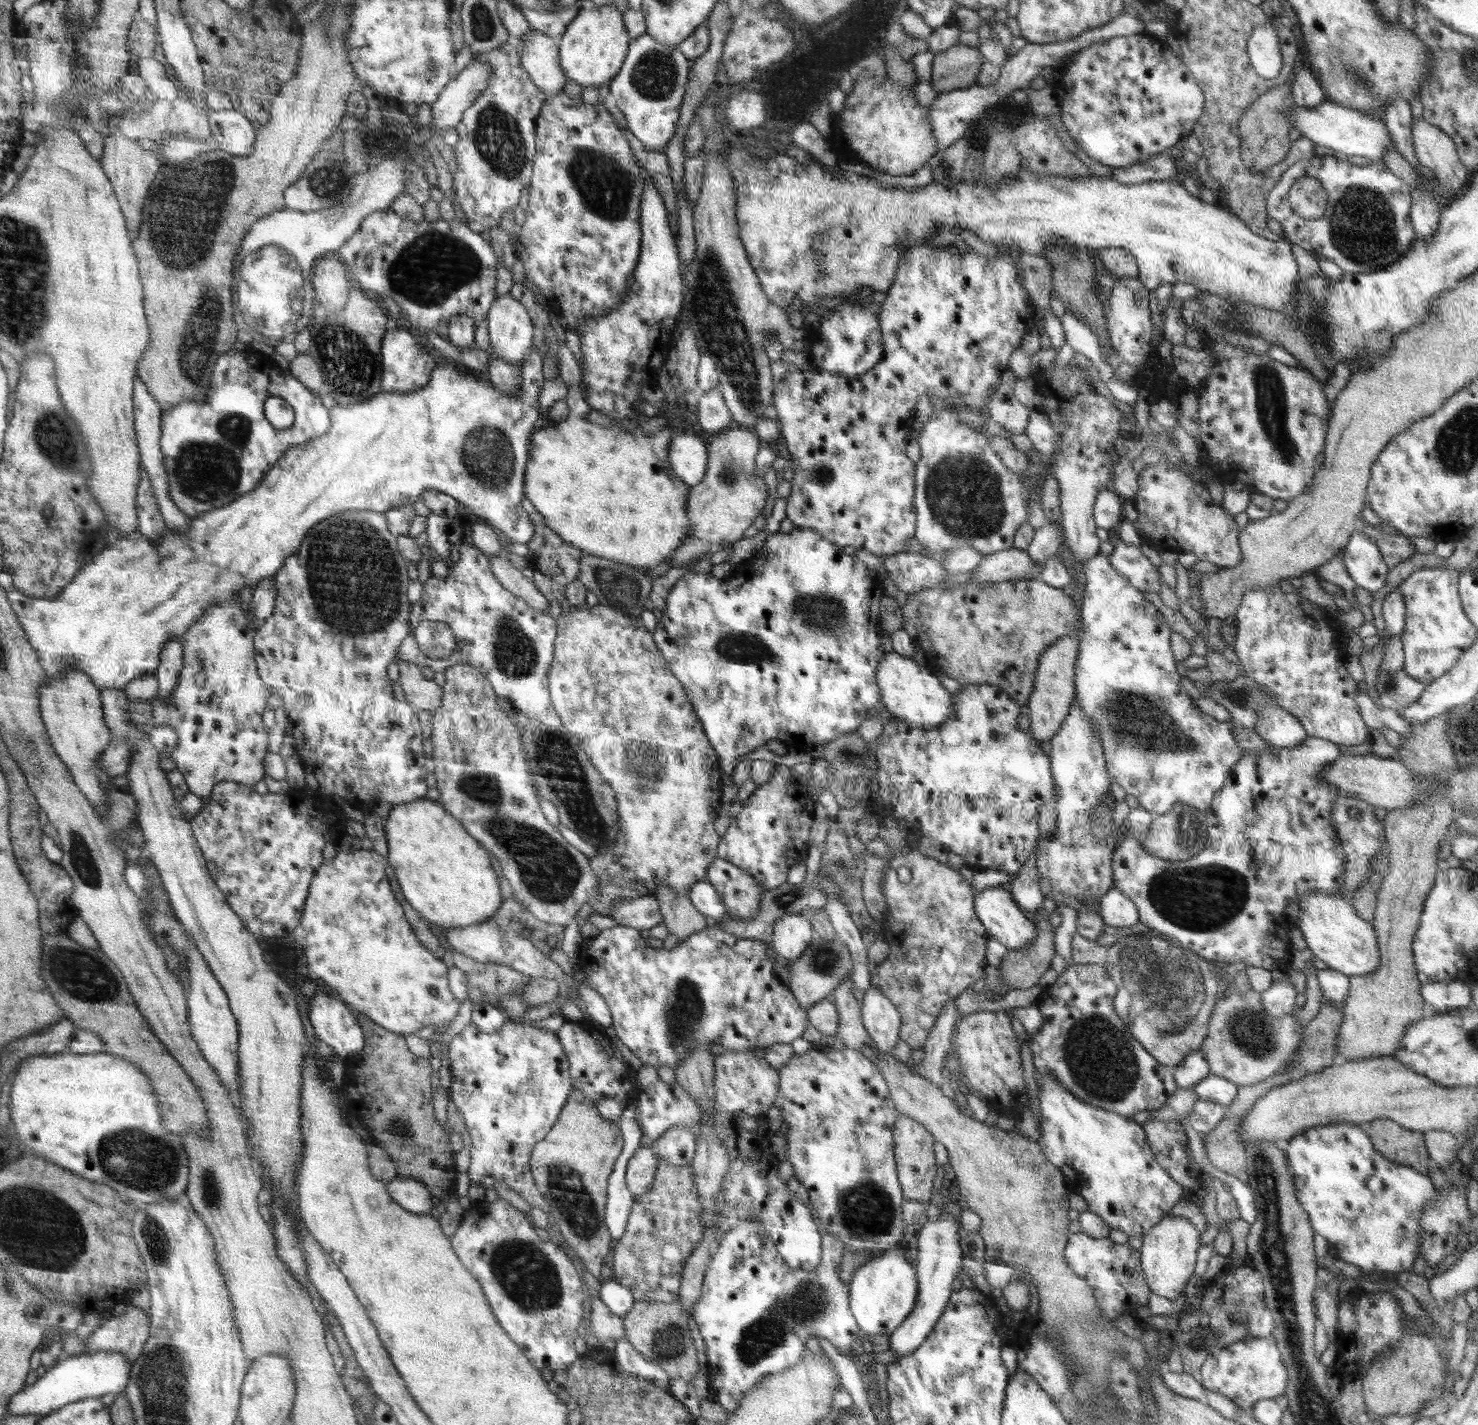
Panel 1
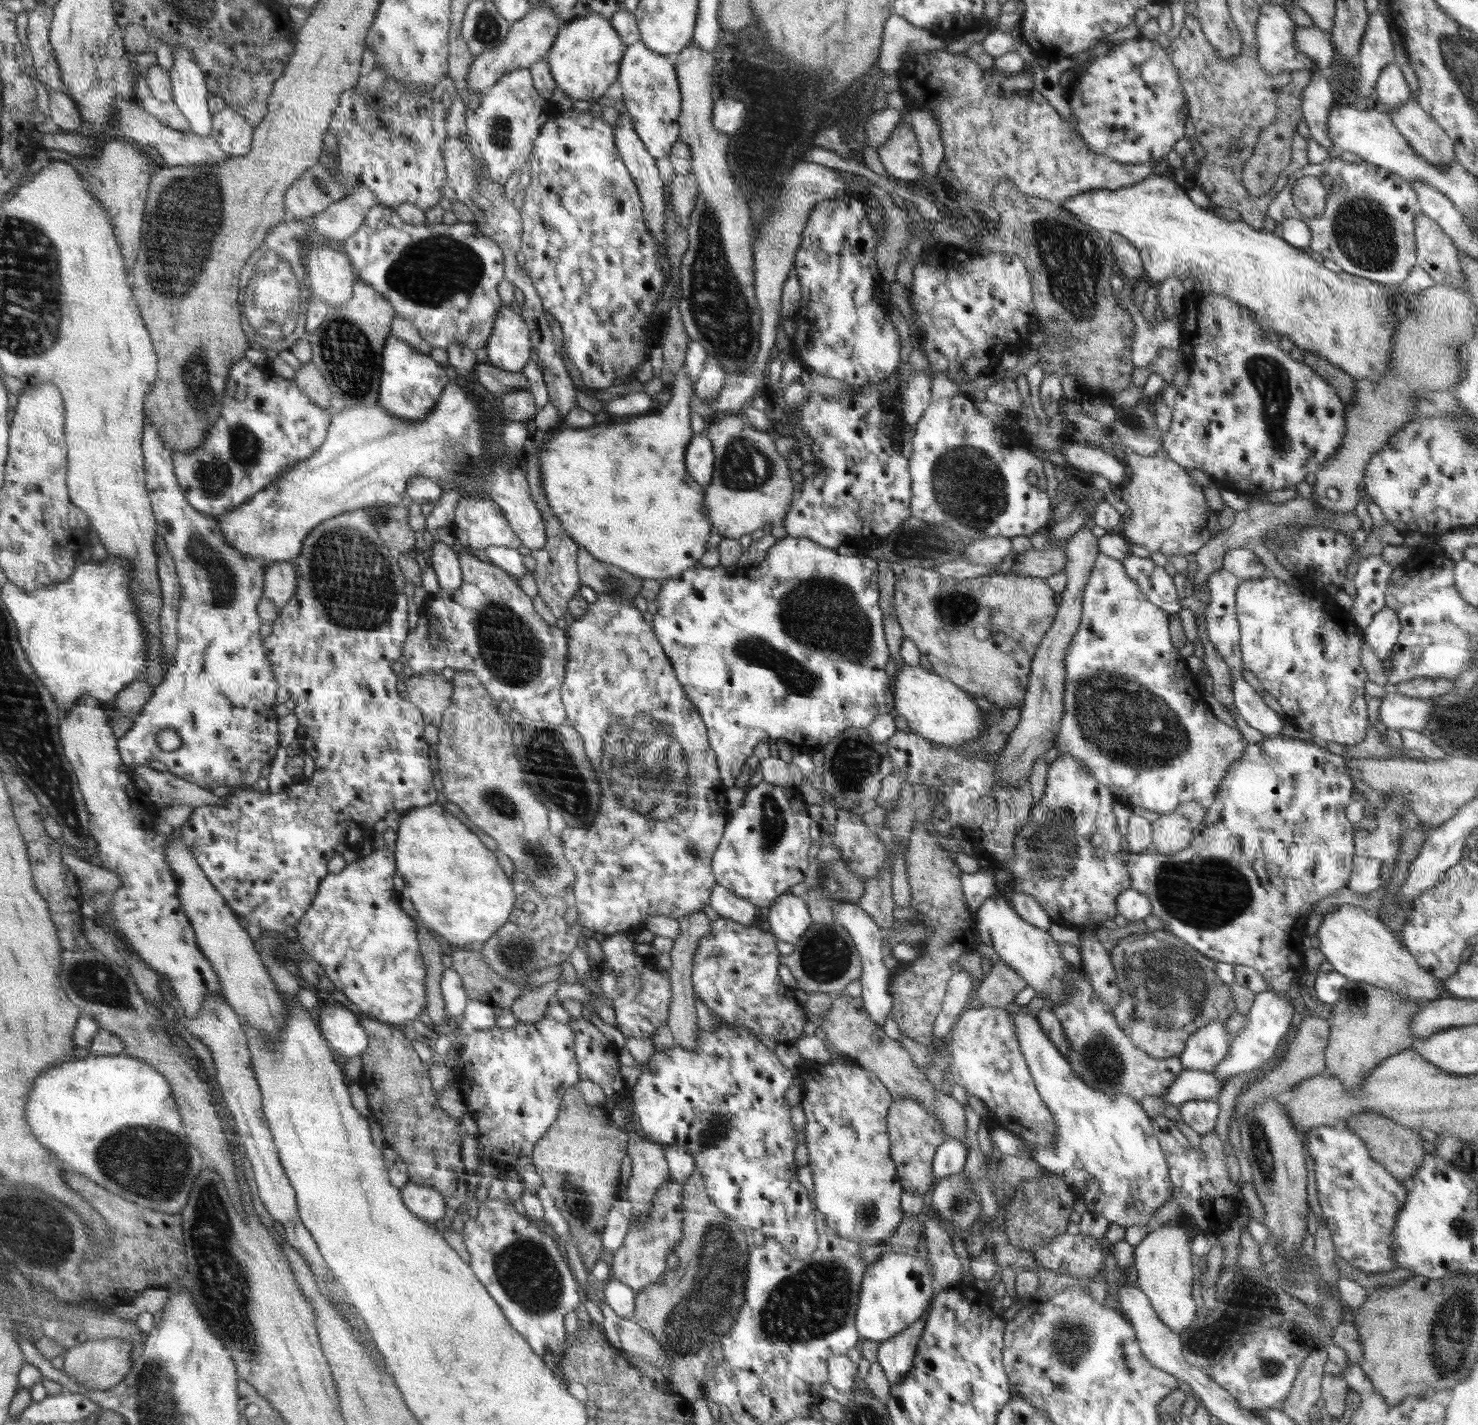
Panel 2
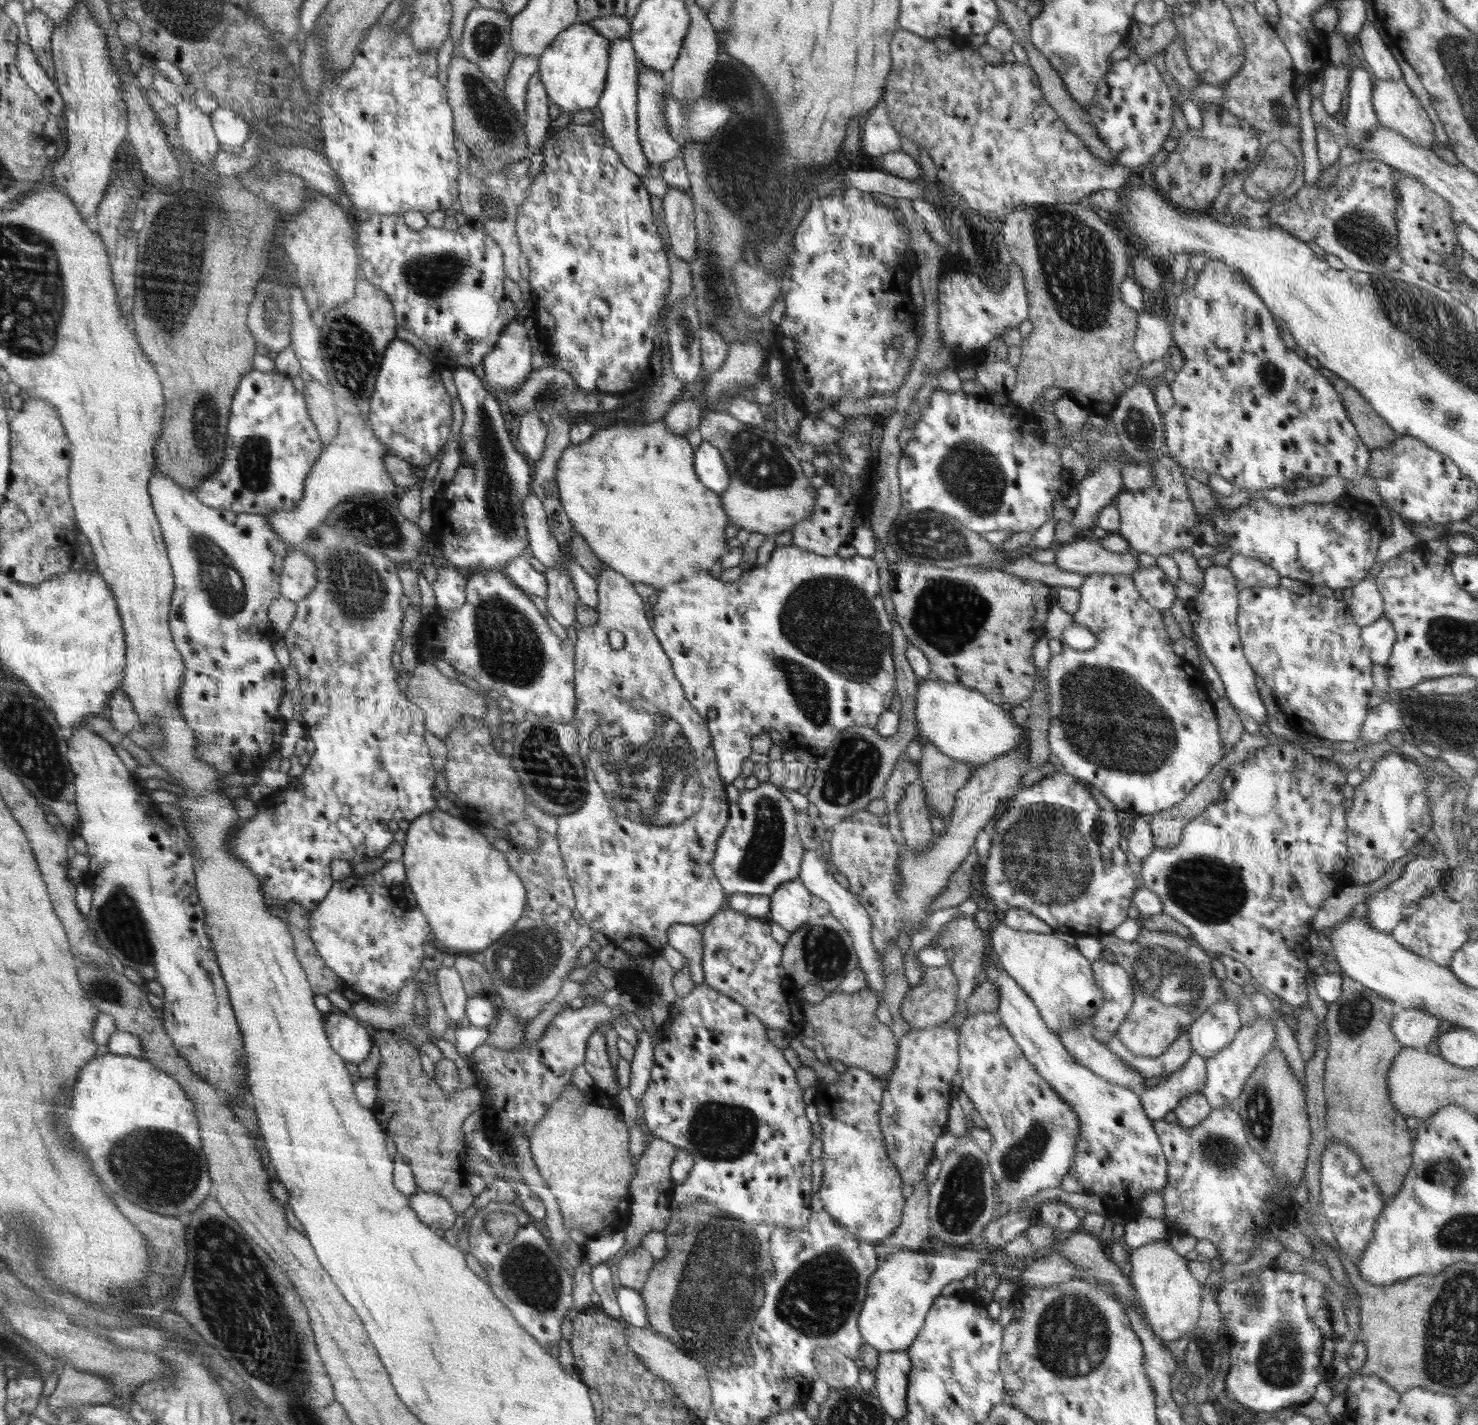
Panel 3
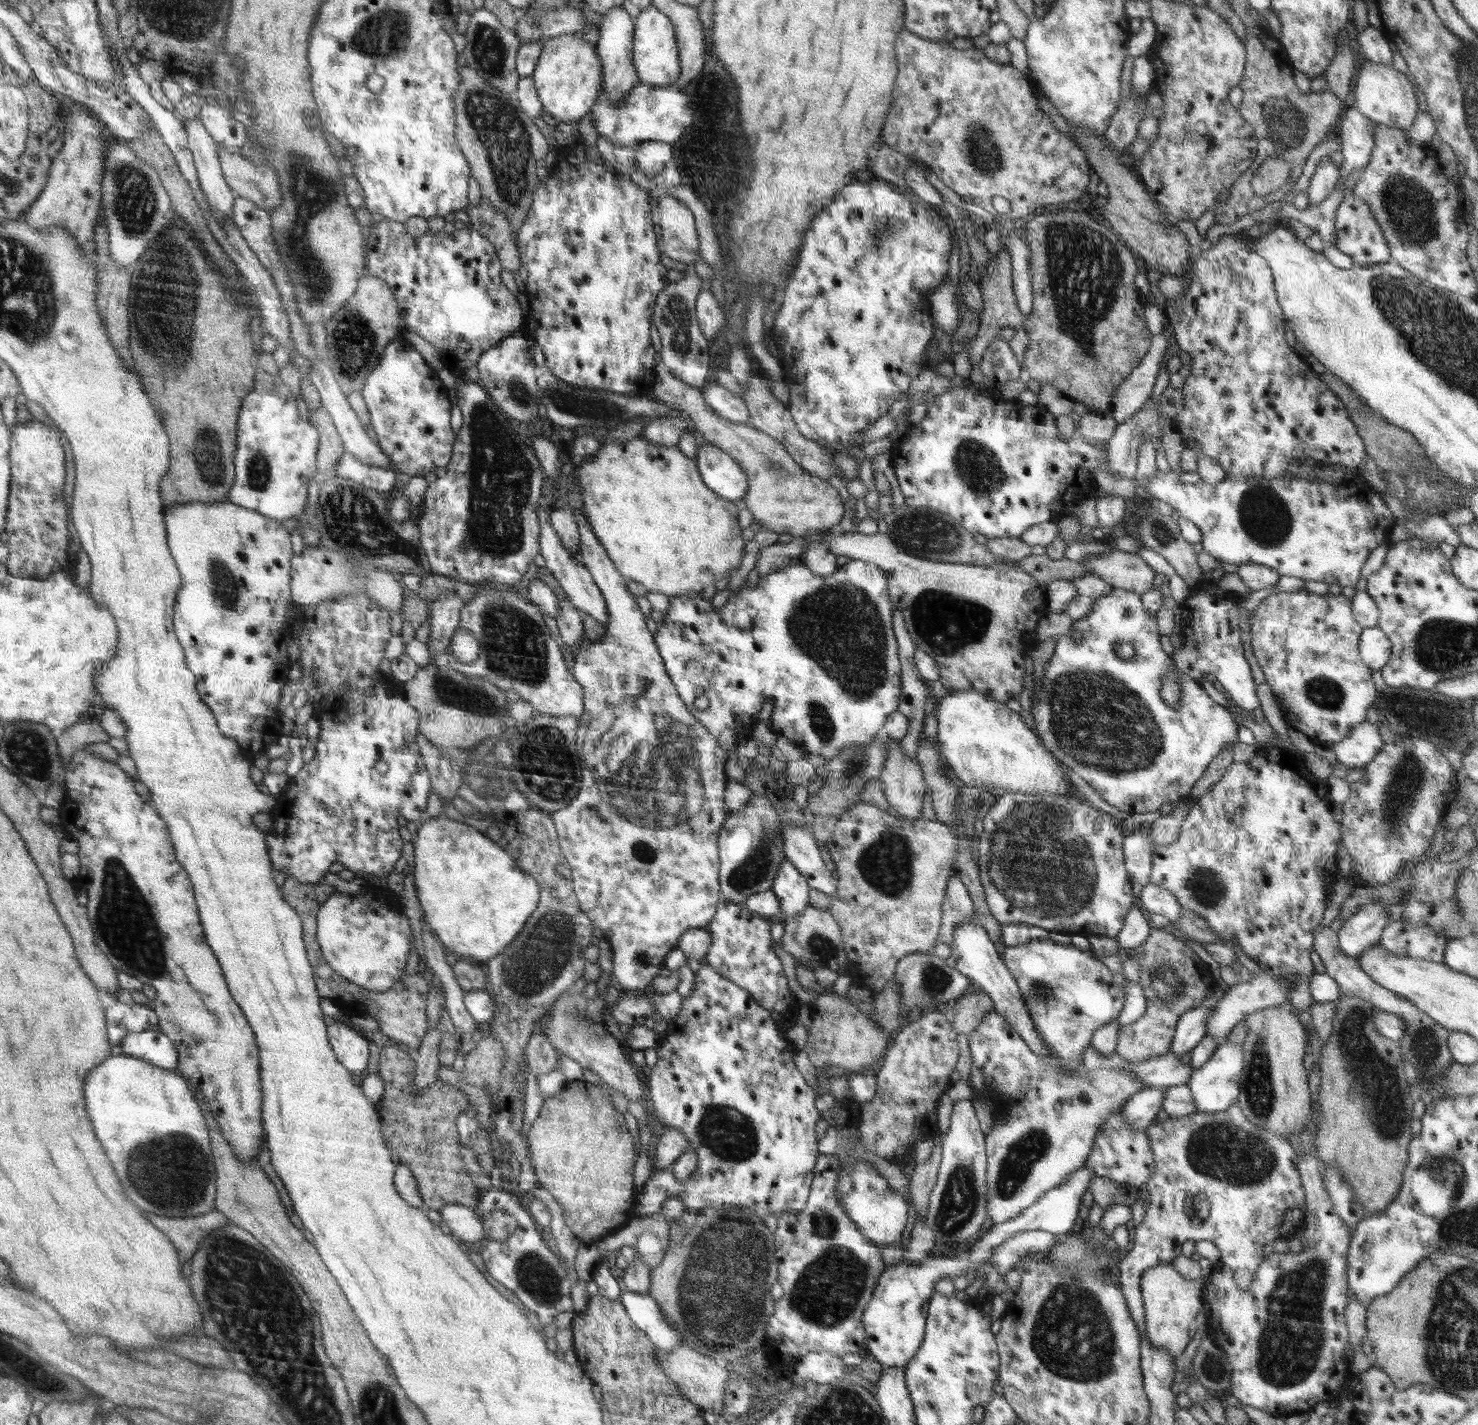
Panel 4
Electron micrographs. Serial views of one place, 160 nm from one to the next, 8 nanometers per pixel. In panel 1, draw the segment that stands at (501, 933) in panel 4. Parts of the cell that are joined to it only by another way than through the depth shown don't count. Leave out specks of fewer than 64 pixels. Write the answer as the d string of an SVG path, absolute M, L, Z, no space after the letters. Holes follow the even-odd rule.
M420 798L394 805L384 830L388 864L394 869L405 899L424 919L448 930L478 925L498 912L502 896L490 854L438 802Z

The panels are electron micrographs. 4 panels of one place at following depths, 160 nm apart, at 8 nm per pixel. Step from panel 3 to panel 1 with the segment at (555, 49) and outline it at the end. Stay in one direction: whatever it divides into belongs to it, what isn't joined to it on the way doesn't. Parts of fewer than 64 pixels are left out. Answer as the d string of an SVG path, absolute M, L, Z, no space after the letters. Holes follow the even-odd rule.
M613 6L582 7L559 38L558 57L564 76L583 89L599 88L614 80L627 59L632 42L624 14Z

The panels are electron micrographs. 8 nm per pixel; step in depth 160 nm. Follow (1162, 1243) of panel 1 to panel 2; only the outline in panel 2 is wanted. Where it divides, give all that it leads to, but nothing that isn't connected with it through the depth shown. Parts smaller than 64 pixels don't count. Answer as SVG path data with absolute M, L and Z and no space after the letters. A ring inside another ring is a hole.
M1180 1222L1177 1226L1158 1226L1152 1229L1147 1237L1134 1247L1134 1262L1136 1267L1136 1285L1150 1299L1153 1309L1157 1312L1158 1318L1169 1326L1175 1333L1180 1334L1186 1330L1198 1317L1199 1297L1196 1294L1197 1271L1192 1266L1191 1259L1191 1238L1187 1233L1187 1227L1193 1225L1188 1222Z

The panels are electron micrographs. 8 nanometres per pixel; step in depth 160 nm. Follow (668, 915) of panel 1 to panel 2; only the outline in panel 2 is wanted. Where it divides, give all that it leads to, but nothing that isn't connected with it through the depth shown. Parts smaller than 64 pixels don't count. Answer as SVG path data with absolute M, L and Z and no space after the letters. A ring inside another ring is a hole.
M704 908L695 913L677 919L680 925L679 935L673 940L670 952L672 966L669 970L669 980L672 986L670 1014L667 1025L672 1031L674 1043L684 1050L693 1050L698 1039L696 1030L696 1008L694 1008L694 990L692 988L691 974L694 966L695 954L698 952L699 941L711 930L711 920Z

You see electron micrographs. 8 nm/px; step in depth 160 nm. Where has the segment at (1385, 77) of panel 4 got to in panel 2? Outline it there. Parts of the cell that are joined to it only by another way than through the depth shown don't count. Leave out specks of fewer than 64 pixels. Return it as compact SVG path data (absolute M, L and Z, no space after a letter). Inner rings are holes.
M1410 98L1402 107L1389 110L1388 116L1416 154L1436 165L1455 161L1455 146L1450 137L1418 102Z

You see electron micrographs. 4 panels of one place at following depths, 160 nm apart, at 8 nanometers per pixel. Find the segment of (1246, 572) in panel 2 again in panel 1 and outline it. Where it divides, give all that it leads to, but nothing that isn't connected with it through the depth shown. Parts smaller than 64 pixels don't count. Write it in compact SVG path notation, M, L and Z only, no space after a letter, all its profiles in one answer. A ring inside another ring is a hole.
M1168 461L1159 462L1154 466L1147 465L1147 467L1142 470L1138 475L1138 484L1139 489L1132 502L1138 512L1138 520L1135 521L1134 524L1135 527L1138 528L1141 538L1143 540L1159 550L1175 552L1178 554L1181 552L1194 553L1194 555L1198 557L1198 561L1208 561L1214 565L1217 565L1219 568L1240 566L1242 553L1240 553L1240 546L1238 545L1239 527L1235 522L1235 518L1233 516L1230 516L1228 511L1226 511L1221 506L1221 504L1215 503L1212 500L1206 484L1202 483L1201 481L1194 481L1194 479L1184 473L1184 471L1176 469L1175 465Z

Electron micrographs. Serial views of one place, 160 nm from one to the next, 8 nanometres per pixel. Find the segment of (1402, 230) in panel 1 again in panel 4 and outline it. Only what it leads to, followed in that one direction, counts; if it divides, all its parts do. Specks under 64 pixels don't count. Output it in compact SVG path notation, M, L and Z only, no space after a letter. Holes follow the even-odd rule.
M1351 193L1342 199L1336 211L1335 227L1337 236L1335 247L1340 252L1348 254L1354 263L1362 266L1370 266L1392 260L1388 243L1370 207L1356 195Z

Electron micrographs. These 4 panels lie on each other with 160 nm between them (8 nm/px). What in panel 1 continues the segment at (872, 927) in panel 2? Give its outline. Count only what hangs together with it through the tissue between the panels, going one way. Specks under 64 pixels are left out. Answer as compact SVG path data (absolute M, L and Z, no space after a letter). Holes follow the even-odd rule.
M871 984L862 1001L863 1026L879 1052L892 1052L899 1038L901 1018L898 1010Z

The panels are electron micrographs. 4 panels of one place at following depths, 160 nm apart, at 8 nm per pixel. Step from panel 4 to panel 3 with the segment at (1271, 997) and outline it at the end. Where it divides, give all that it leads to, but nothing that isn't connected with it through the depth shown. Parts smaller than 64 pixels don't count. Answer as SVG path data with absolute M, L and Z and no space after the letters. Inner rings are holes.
M1226 998L1214 1004L1190 1025L1190 1047L1202 1059L1208 1060L1227 1048L1240 1030L1238 1005L1236 1001Z

